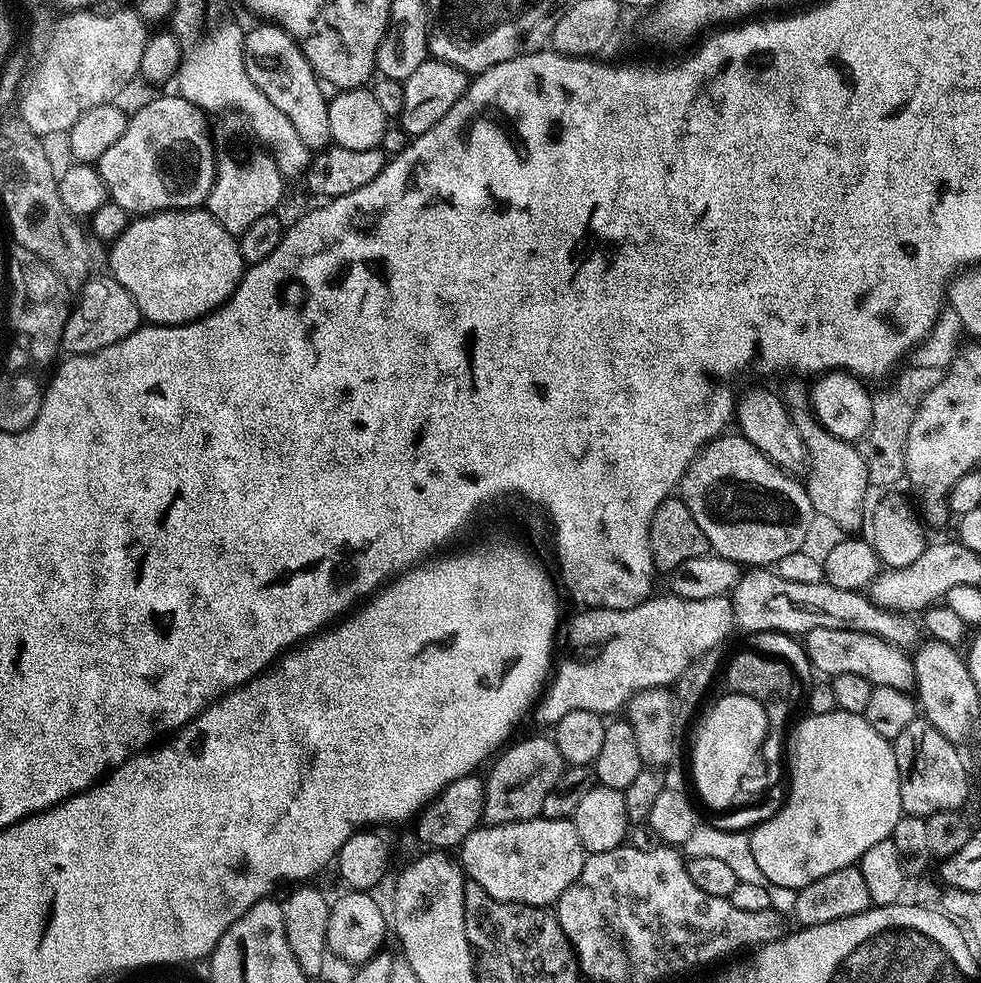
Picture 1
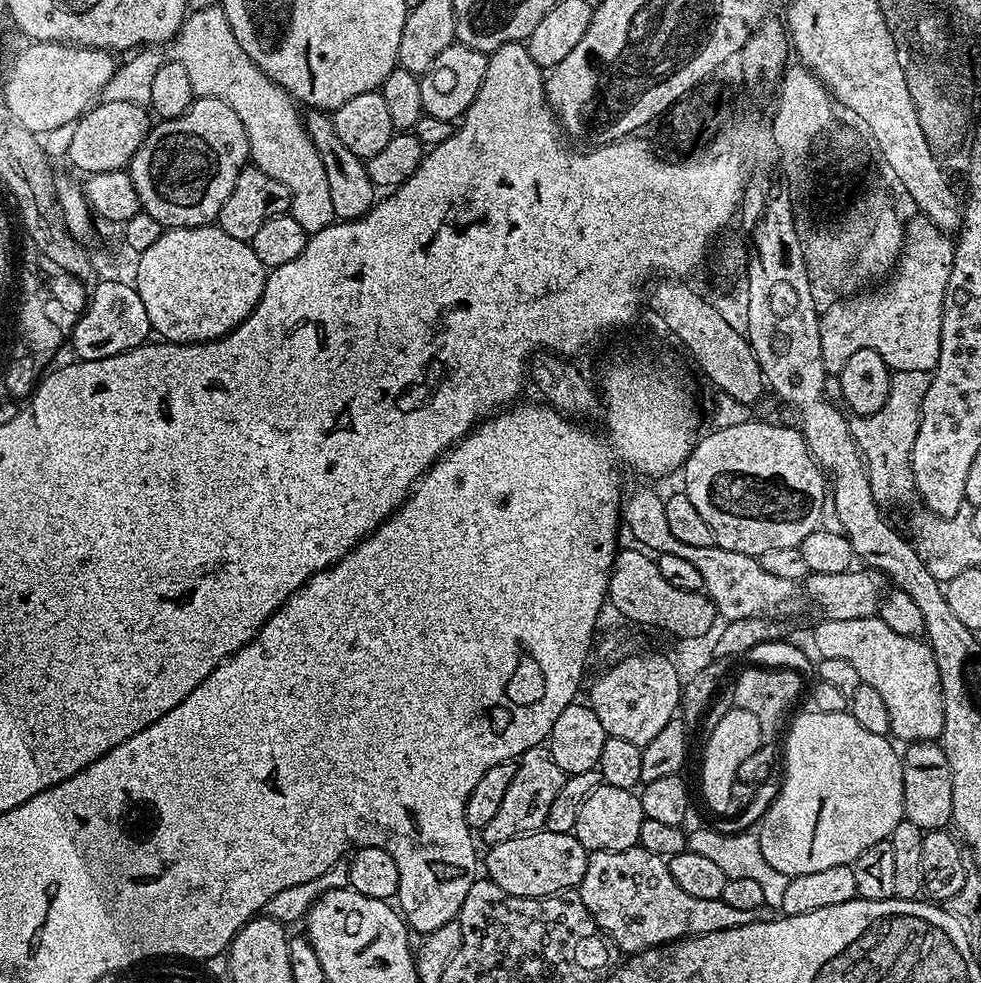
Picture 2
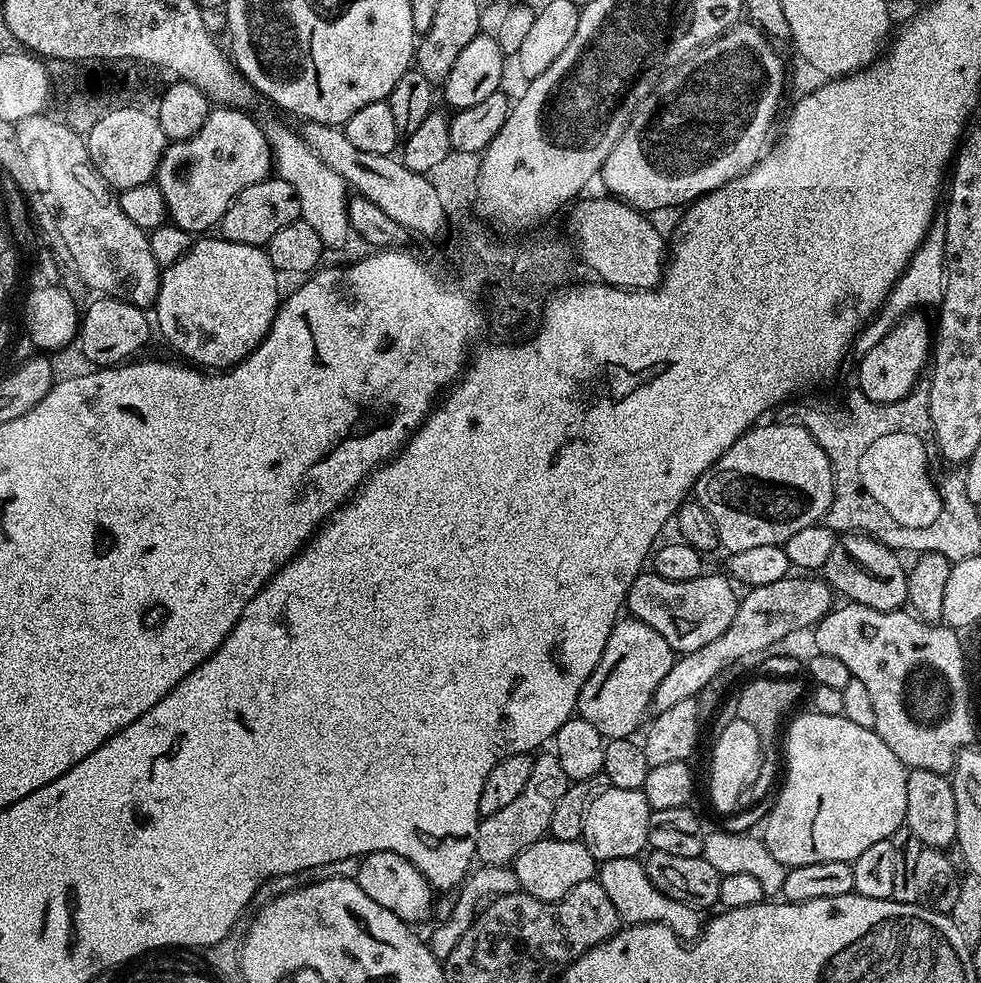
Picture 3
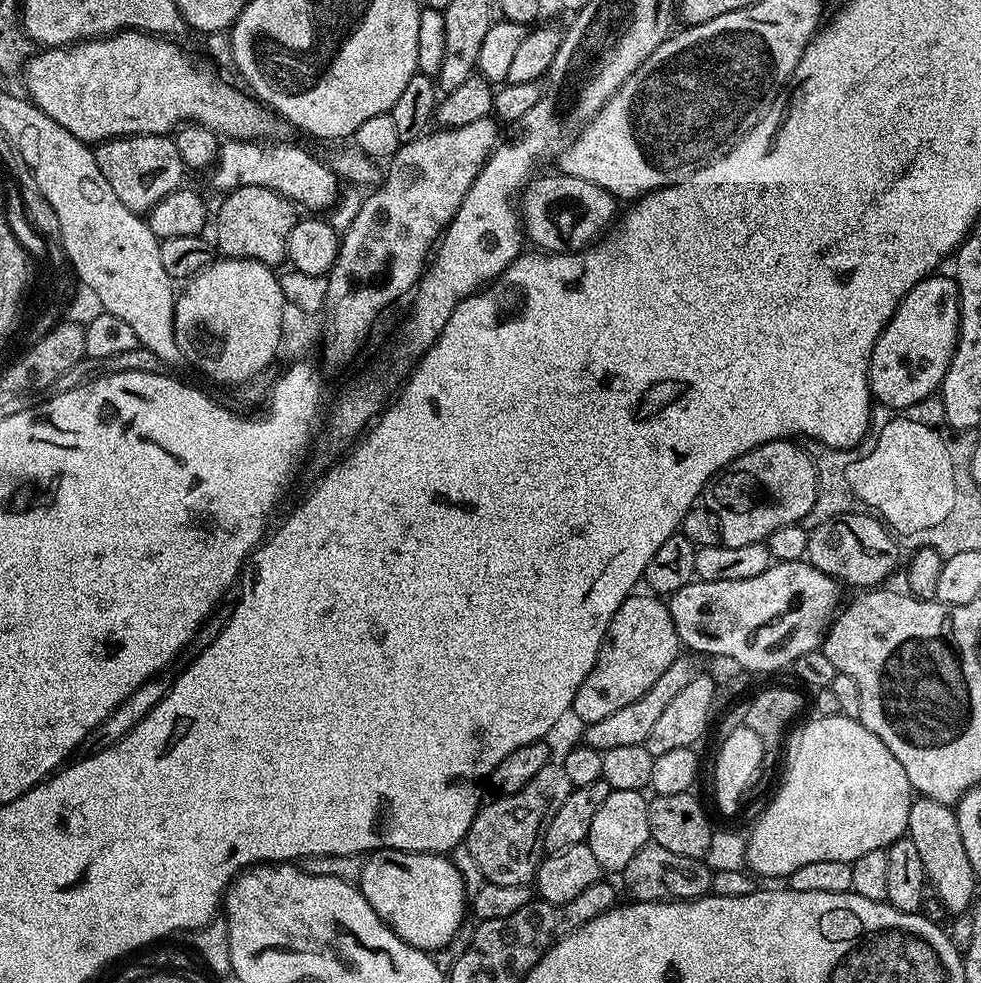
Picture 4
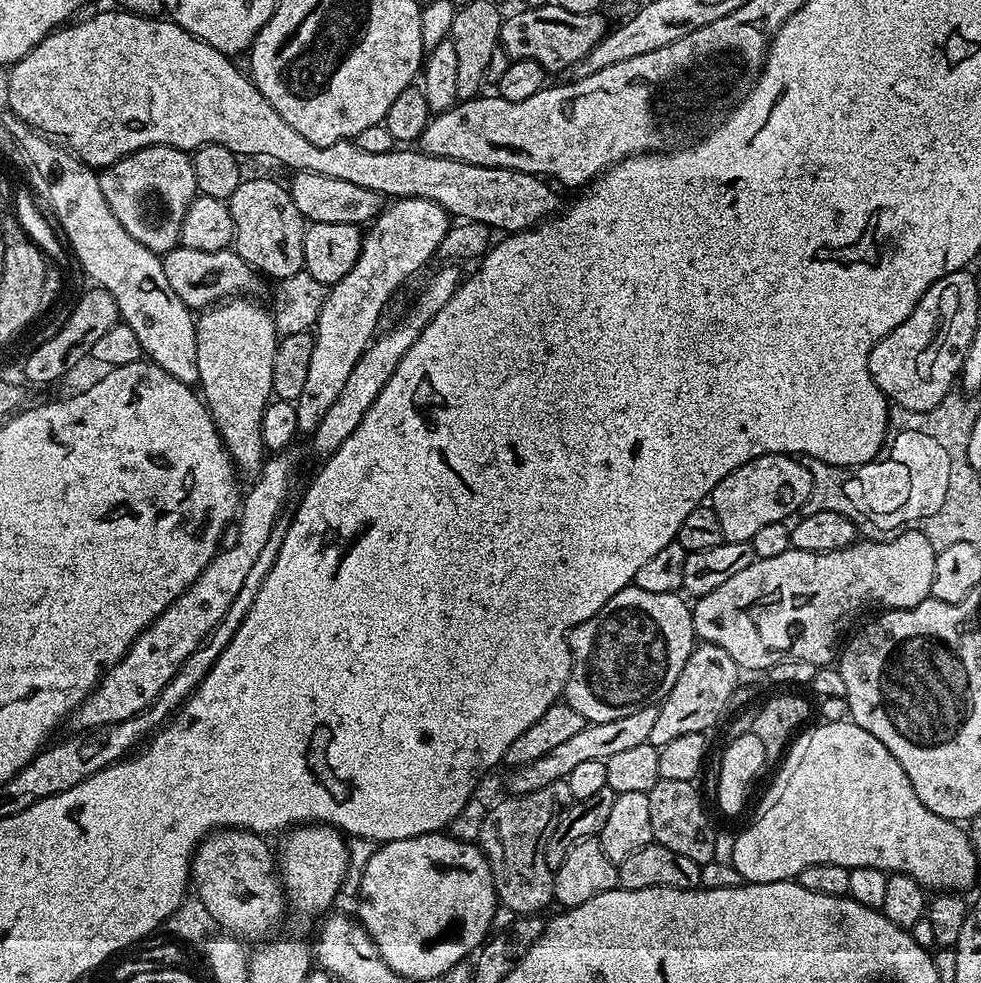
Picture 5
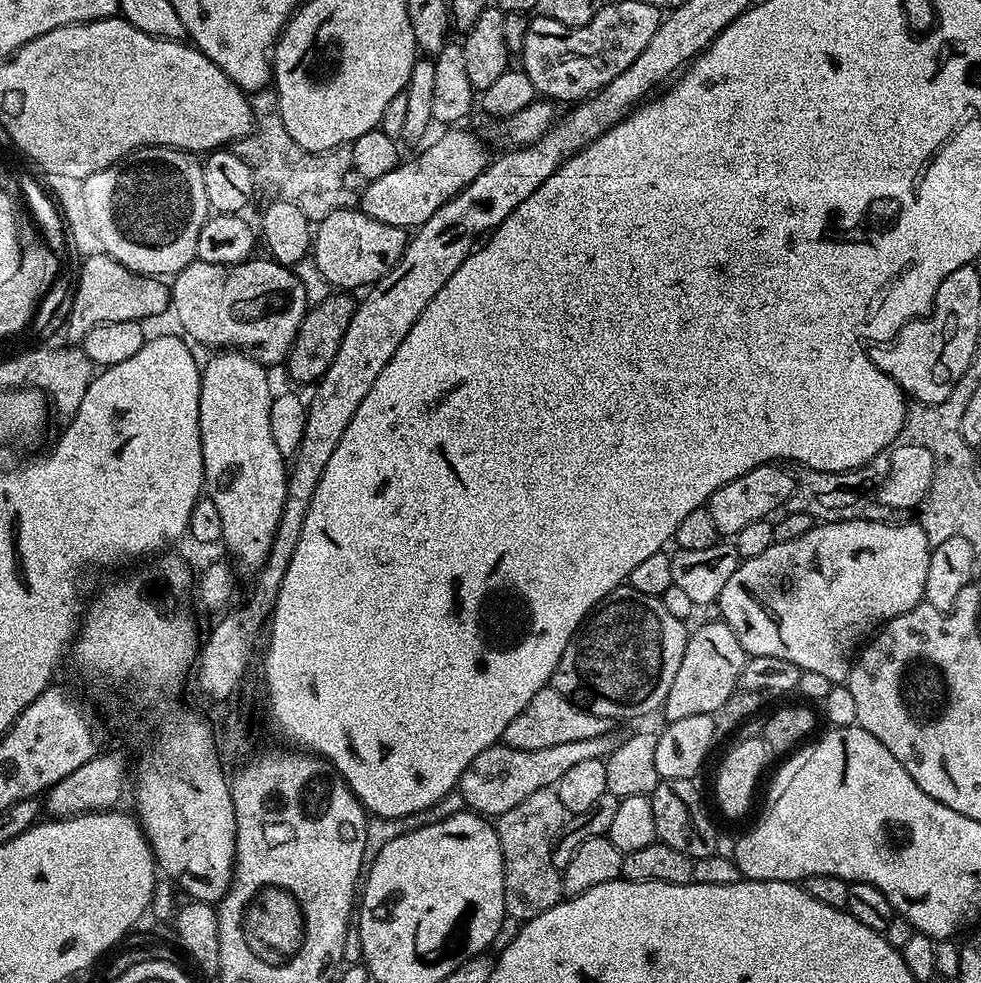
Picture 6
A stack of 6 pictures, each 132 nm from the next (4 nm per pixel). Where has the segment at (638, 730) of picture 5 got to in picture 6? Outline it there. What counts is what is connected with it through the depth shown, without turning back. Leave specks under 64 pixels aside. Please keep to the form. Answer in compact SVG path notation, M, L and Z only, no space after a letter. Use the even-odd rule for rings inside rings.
M609 734L598 738L588 738L583 742L561 742L558 746L550 746L542 750L518 750L503 742L491 744L486 750L482 750L482 754L478 754L474 758L474 762L470 762L470 766L466 766L458 785L458 796L461 796L468 803L465 805L471 811L485 818L501 816L506 814L506 810L514 810L514 806L518 806L518 802L530 798L530 794L534 794L543 788L555 789L557 782L562 778L562 774L567 774L573 766L591 760L601 762L607 760L614 749L619 746L620 741L619 735Z

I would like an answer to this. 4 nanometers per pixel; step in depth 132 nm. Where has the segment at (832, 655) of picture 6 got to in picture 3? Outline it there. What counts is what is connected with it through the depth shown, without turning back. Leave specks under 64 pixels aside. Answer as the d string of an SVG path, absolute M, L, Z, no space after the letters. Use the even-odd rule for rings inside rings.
M651 570L641 571L628 591L626 608L635 619L654 626L666 642L670 642L673 653L693 652L706 642L714 642L730 626L736 613L738 596L732 593L733 585L727 575L705 574L690 582L670 582ZM729 584L729 585L728 585Z

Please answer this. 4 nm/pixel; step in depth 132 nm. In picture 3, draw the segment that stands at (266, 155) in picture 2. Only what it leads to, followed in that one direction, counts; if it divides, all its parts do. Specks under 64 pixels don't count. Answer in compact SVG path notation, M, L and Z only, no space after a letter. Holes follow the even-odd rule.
M274 122L265 127L265 132L277 177L290 182L298 194L301 219L317 231L325 249L342 247L352 234L347 214L348 187L343 178L310 150L309 144L297 131L294 133L286 125Z

